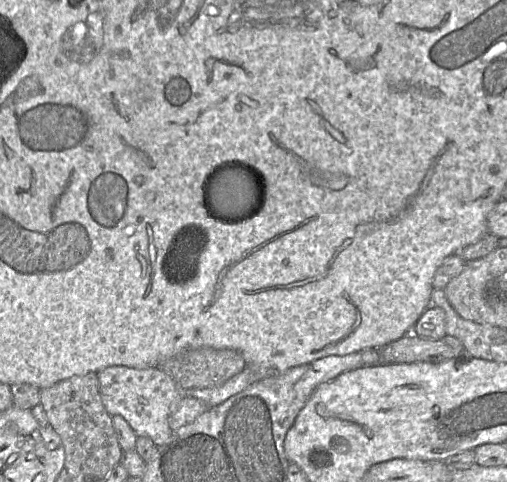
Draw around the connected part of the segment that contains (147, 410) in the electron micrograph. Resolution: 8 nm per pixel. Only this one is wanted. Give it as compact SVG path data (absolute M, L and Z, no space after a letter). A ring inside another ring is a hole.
M111 366L97 375L99 393L110 416L122 416L138 437L148 437L158 447L169 443L174 435L169 417L183 396L182 390L168 374L159 367Z

